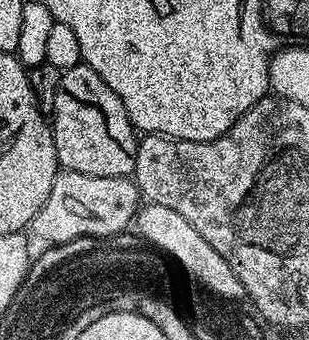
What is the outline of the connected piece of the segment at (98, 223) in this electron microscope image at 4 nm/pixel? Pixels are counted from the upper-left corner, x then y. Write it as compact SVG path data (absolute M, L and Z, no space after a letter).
M60 170L54 179L49 199L31 224L46 244L59 244L78 237L104 237L128 228L141 208L139 186L131 177L94 177Z

